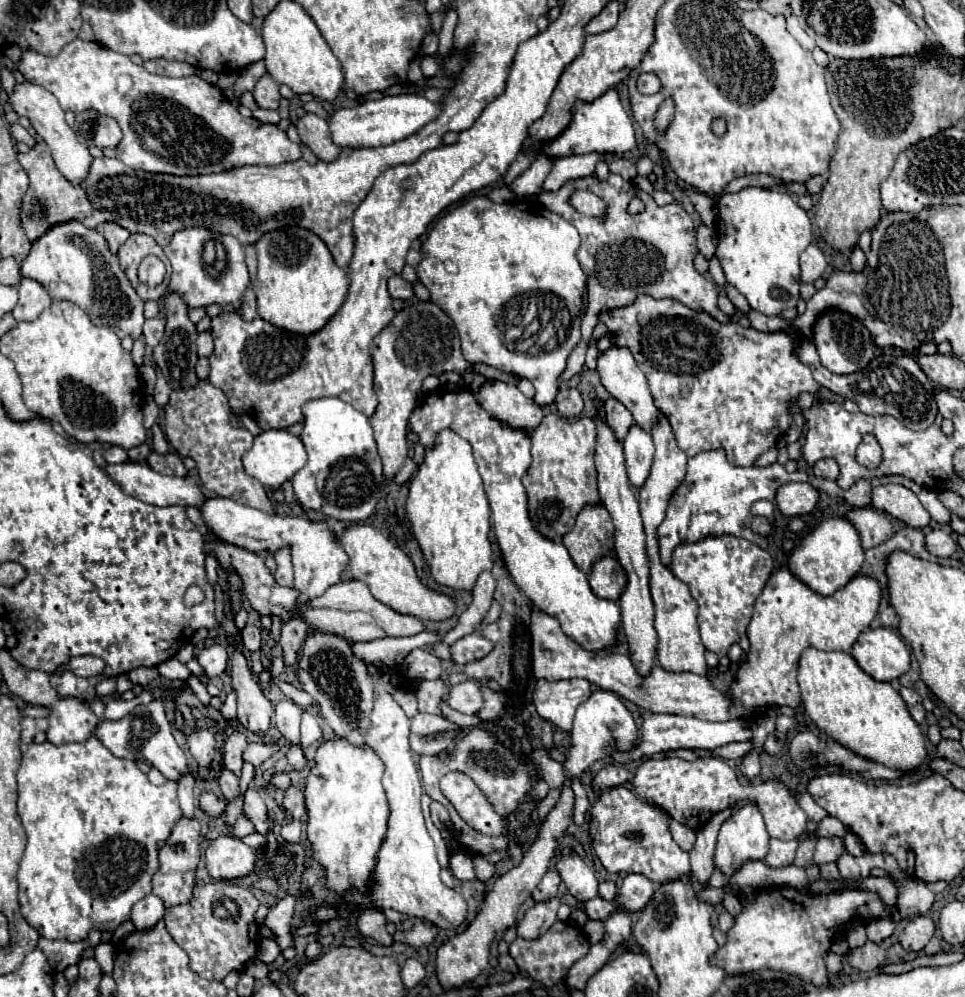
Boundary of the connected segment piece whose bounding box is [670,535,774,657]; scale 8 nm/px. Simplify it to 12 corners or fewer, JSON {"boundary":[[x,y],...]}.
{"boundary":[[732,535],[680,543],[670,569],[722,657],[750,623],[774,563]]}

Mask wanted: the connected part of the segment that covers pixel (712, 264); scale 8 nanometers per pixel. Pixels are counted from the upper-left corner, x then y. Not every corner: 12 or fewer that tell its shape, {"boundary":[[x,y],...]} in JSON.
{"boundary":[[716,256],[709,261],[708,271],[717,285],[726,279]]}

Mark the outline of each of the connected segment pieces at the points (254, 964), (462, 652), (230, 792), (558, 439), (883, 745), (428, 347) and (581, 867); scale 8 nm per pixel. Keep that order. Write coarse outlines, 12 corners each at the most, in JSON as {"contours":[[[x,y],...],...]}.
{"contours":[[[250,959],[244,973],[254,979],[268,975],[268,965],[260,959]],[[480,633],[458,639],[452,659],[458,665],[486,657],[494,643]],[[222,769],[218,783],[226,801],[240,795],[238,777]],[[550,413],[522,483],[530,519],[560,543],[596,487],[596,425]],[[808,647],[806,715],[856,755],[908,773],[926,739],[900,693],[850,653]],[[414,301],[374,339],[384,479],[408,457],[428,375],[472,367],[452,319]],[[576,851],[556,871],[576,899],[598,895],[594,873]]]}

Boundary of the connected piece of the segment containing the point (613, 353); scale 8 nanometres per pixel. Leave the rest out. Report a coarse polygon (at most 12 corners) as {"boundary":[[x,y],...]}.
{"boundary":[[628,347],[598,357],[606,391],[624,403],[636,425],[656,423],[648,381]]}

